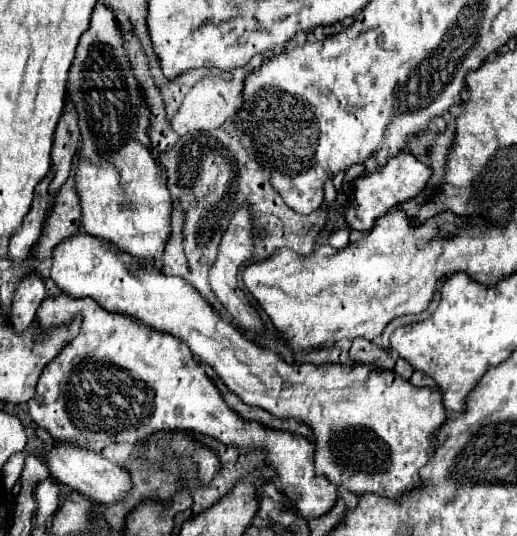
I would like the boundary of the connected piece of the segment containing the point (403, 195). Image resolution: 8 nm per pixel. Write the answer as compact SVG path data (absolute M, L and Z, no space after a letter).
M402 152L386 162L384 168L376 170L374 174L364 174L354 182L354 194L352 194L352 204L346 204L346 220L350 228L360 230L360 232L370 232L376 224L376 220L386 214L390 208L416 198L420 192L426 190L430 180L430 166L420 162L416 156L410 152Z

